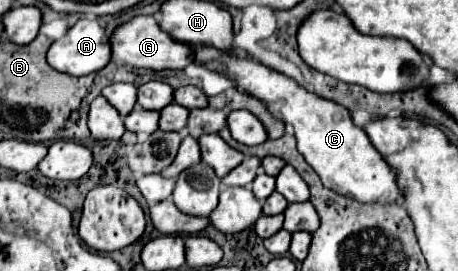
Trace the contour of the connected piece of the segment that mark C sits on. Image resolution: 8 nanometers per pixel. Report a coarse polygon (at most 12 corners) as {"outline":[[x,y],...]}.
{"outline":[[223,60],[233,86],[279,104],[325,188],[403,204],[395,170],[347,108],[269,66]]}

